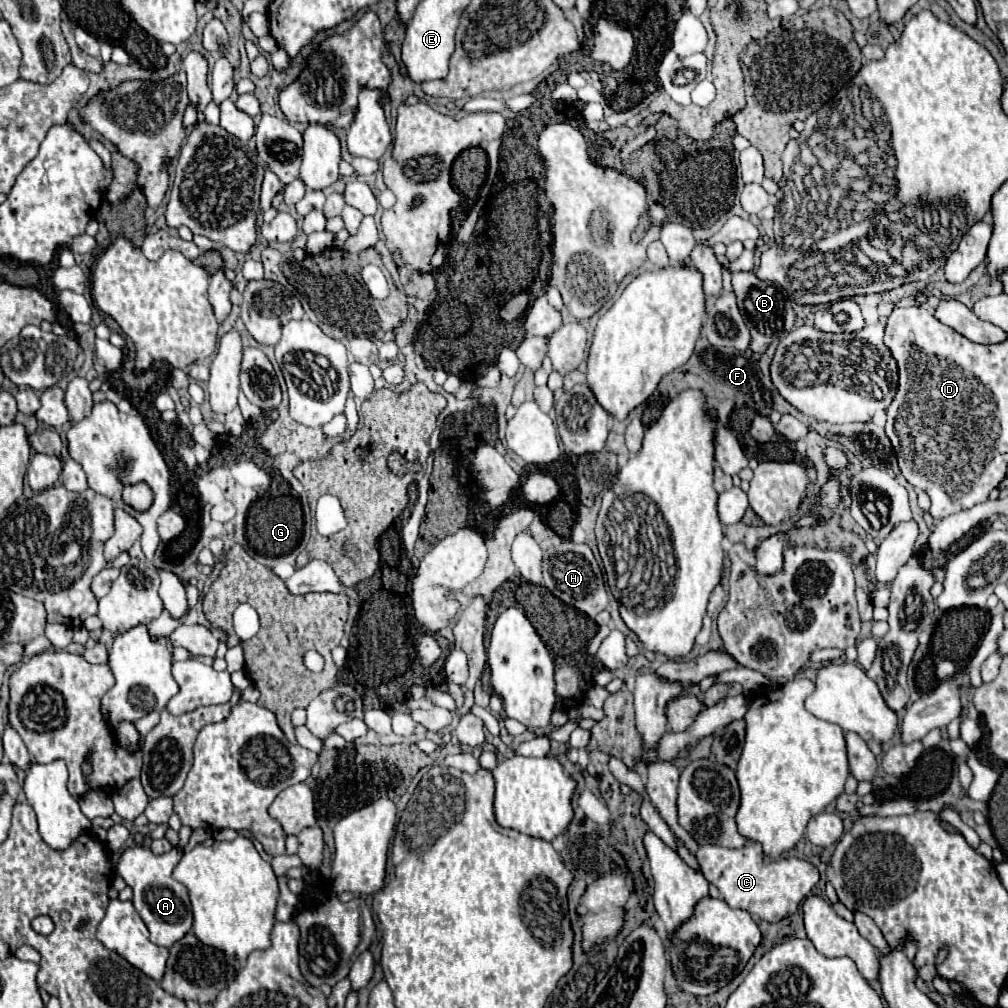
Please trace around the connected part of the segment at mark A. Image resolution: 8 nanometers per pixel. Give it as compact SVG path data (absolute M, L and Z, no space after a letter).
M133 844L119 854L117 874L131 886L133 890L133 906L143 918L145 926L151 932L151 942L157 946L171 948L177 940L181 940L193 926L193 912L187 888L173 878L173 868L181 860L181 850L173 848L161 856L153 854L149 848L141 844Z

